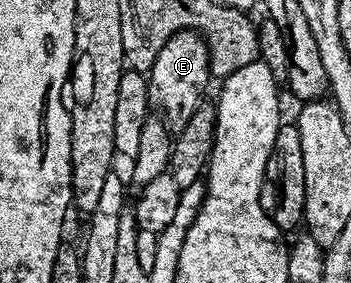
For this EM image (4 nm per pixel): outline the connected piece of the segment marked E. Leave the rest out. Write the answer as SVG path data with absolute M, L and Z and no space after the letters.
M193 29L176 31L167 41L167 45L159 51L159 57L153 62L153 70L148 72L147 78L151 88L151 99L154 104L165 107L163 115L174 128L180 129L187 125L187 121L195 113L195 109L201 106L203 96L201 90L208 85L211 80L209 70L209 49L210 44L204 38L200 39L198 32Z

